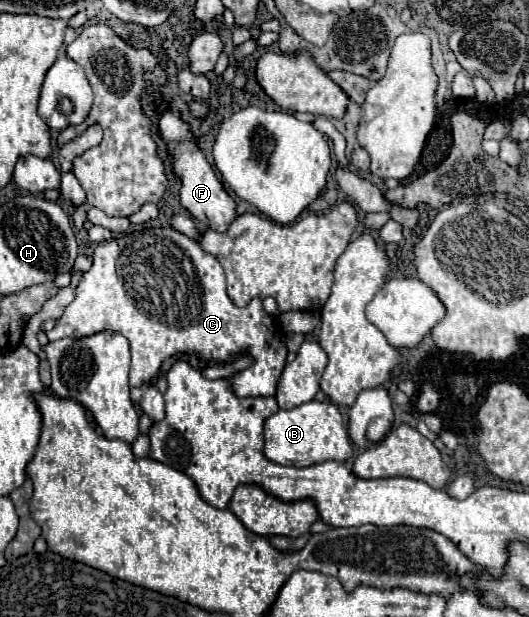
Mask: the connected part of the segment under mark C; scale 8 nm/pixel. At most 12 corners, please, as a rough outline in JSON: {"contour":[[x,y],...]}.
{"contour":[[171,227],[97,245],[49,341],[121,333],[129,385],[173,355],[227,365],[237,397],[287,363],[261,299]]}

